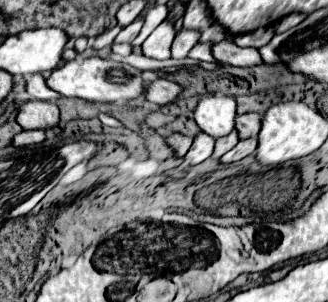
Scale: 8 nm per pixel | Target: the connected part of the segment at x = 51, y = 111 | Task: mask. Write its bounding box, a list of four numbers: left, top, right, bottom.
[16,100,58,130]

